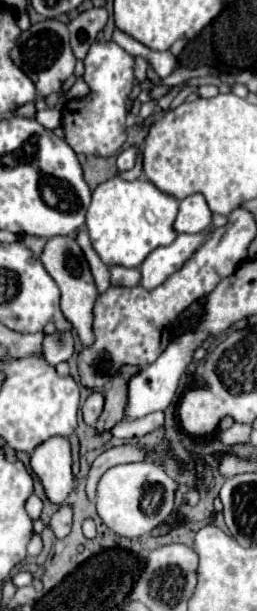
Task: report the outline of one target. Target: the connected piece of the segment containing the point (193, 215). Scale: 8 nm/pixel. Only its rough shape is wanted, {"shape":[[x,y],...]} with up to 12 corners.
{"shape":[[202,195],[180,201],[176,233],[200,233],[212,223]]}

